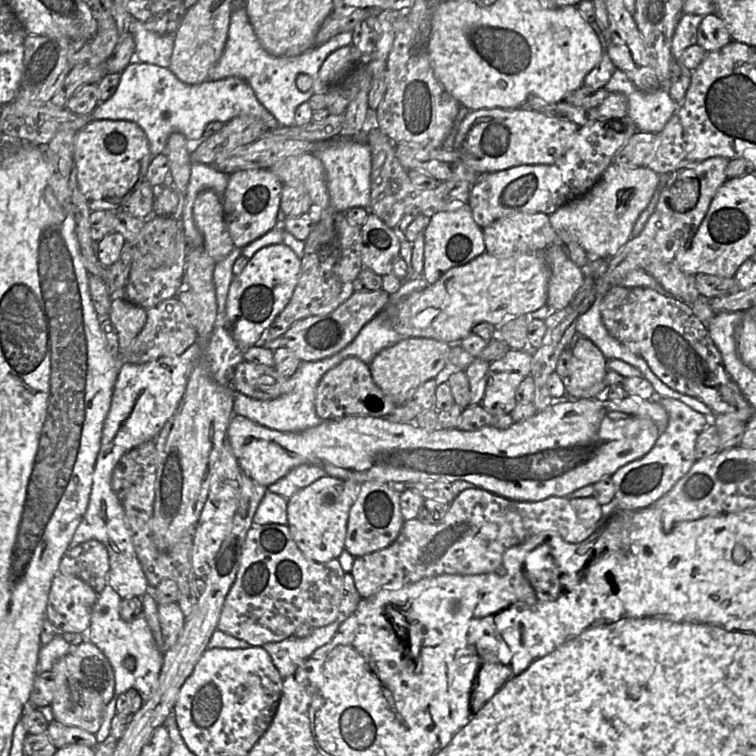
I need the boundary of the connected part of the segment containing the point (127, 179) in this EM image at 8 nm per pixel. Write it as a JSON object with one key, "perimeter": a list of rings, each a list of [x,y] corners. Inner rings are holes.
{"perimeter":[[[96,120],[77,132],[74,158],[79,189],[91,211],[119,211],[145,181],[152,161],[144,131],[125,120]]]}

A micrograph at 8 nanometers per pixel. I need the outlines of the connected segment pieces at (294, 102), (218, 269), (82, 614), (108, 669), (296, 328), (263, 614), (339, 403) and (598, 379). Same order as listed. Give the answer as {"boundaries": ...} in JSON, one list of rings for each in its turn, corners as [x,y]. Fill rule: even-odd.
{"boundaries":[[[[242,6],[231,12],[228,36],[223,53],[217,64],[210,70],[206,81],[217,81],[228,77],[237,77],[245,80],[253,89],[259,102],[276,118],[281,126],[295,126],[294,115],[297,107],[304,102],[308,102],[314,94],[325,94],[326,89],[328,88],[319,79],[319,71],[326,58],[337,49],[351,44],[352,32],[344,32],[332,37],[320,46],[313,46],[297,56],[271,55],[261,46],[247,16],[246,7]],[[299,74],[309,75],[312,79],[312,87],[306,92],[300,91],[296,86],[296,77]]],[[[235,247],[226,258],[215,264],[213,283],[217,303],[215,325],[226,327],[225,305],[229,286],[233,279],[232,268],[236,259],[241,256],[241,248]]],[[[57,573],[50,587],[45,617],[59,633],[86,633],[98,594],[85,581]]],[[[84,640],[59,659],[51,669],[55,680],[51,703],[53,719],[96,734],[100,729],[107,704],[115,693],[113,668],[104,653],[92,642]]],[[[382,289],[354,292],[346,301],[327,315],[316,315],[295,322],[284,334],[284,346],[301,361],[318,361],[346,347],[360,330],[387,305],[389,295]]],[[[282,524],[253,526],[247,533],[240,567],[223,604],[217,629],[246,641],[250,646],[280,642],[294,635],[301,625],[321,628],[336,621],[343,596],[345,571],[338,559],[327,563],[309,560],[293,540],[289,527]]],[[[348,357],[327,371],[315,392],[315,411],[321,420],[337,420],[349,416],[385,417],[396,407],[376,385],[369,366],[357,357]]],[[[581,336],[570,344],[572,350],[571,376],[565,383],[565,397],[586,399],[603,396],[603,379],[608,371],[607,359],[587,337]]]]}

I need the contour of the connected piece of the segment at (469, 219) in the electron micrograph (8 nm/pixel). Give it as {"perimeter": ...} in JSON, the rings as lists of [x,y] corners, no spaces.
{"perimeter":[[[468,204],[437,212],[429,221],[424,234],[424,266],[422,276],[428,284],[435,283],[446,271],[463,266],[486,251],[483,230],[475,222]]]}

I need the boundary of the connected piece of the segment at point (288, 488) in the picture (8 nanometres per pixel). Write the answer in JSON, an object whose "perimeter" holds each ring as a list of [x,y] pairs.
{"perimeter":[[[300,465],[293,468],[284,477],[269,485],[268,491],[278,494],[285,499],[291,498],[301,489],[311,485],[326,476],[326,472],[313,465]]]}

